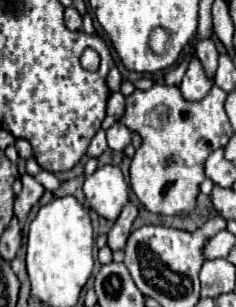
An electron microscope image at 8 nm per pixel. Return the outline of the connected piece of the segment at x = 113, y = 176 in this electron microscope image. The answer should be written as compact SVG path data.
M104 165L86 177L84 195L100 217L116 221L122 207L128 203L128 185L118 167Z

